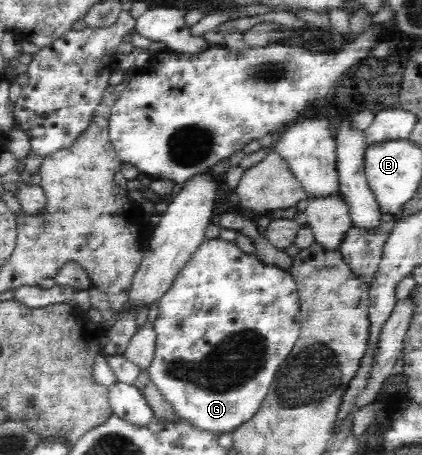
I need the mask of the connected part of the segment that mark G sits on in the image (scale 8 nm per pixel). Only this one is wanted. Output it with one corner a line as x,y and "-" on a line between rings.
218,237
216,239
206,239
198,247
198,250
190,257
190,261
178,273
173,287
160,298
158,315
154,322
155,353
152,363
147,369
151,382
160,390
163,398
170,403
181,419
187,421
195,429
210,431
217,438
222,433
232,434
236,427
240,427
242,423
246,423
256,415
256,411
260,409
266,394
270,391
270,385
278,367
292,352
302,329
301,299
297,291
297,284
290,272
274,265
263,264
255,254
250,255
250,253
244,253
242,249
239,249
235,241
225,241

